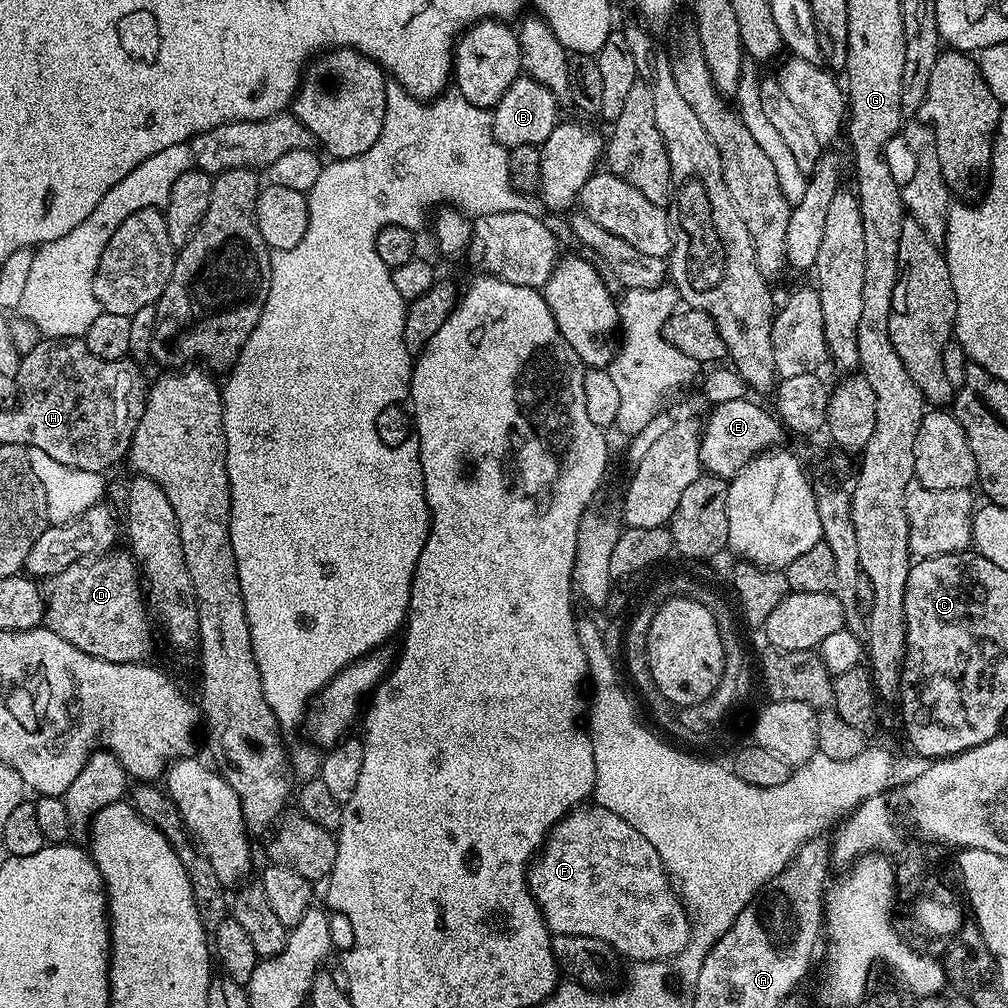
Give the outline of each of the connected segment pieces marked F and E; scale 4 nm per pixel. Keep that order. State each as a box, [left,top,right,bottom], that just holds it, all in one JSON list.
[[528,802,692,962],[700,398,786,478]]

